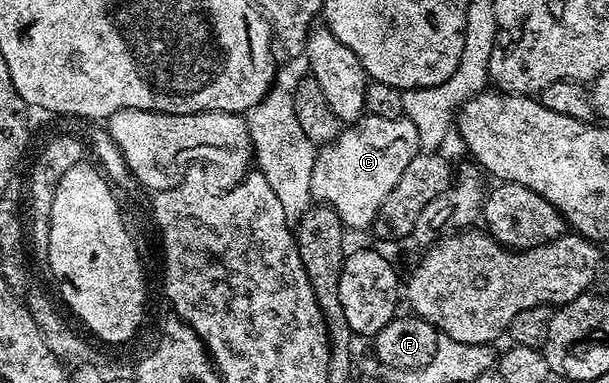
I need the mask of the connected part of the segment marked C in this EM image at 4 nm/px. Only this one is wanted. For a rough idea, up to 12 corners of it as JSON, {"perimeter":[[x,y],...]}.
{"perimeter":[[367,114],[318,147],[311,197],[370,231],[420,153],[407,117]]}

